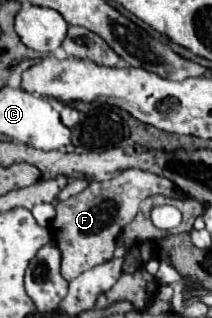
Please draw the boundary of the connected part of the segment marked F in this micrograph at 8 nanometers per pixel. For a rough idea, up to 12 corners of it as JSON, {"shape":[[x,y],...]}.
{"shape":[[125,170],[57,204],[53,240],[73,280],[113,258],[115,238],[169,178]]}

